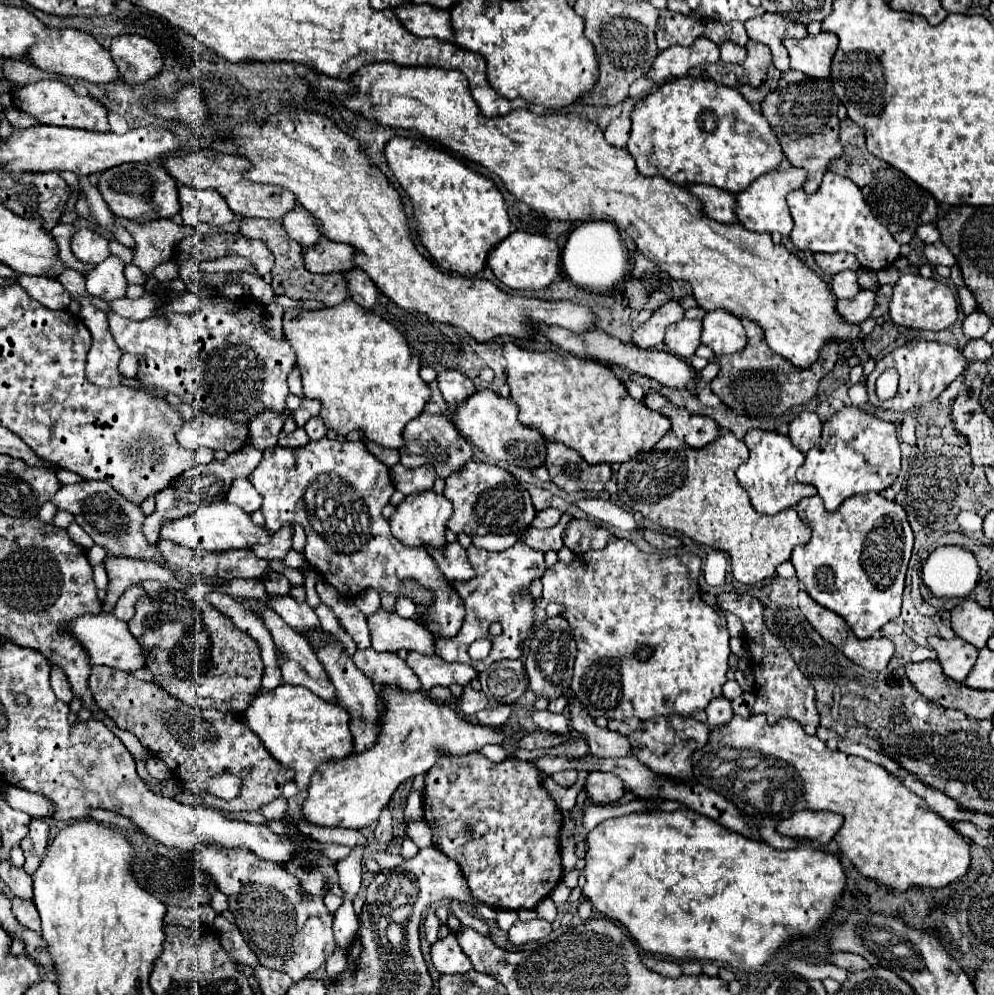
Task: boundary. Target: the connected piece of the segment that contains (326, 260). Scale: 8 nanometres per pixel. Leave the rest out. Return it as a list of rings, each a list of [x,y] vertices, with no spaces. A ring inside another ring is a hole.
[[[326,237],[320,239],[314,247],[304,251],[306,269],[312,273],[332,273],[332,271],[350,271],[354,269],[354,247],[346,243],[336,243]]]

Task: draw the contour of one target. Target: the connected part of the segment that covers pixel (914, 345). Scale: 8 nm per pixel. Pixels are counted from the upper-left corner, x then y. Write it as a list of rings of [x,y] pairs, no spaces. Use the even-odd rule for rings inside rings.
[[[912,339],[908,343],[904,343],[902,347],[890,351],[888,355],[884,355],[878,363],[876,369],[868,375],[868,399],[874,407],[882,407],[882,409],[892,409],[892,411],[910,411],[916,405],[934,401],[968,365],[968,359],[952,345],[944,345],[938,341],[926,341],[926,339]],[[888,367],[894,367],[900,373],[900,385],[898,385],[898,393],[888,399],[888,401],[880,401],[876,395],[876,379],[880,377],[880,373]]]

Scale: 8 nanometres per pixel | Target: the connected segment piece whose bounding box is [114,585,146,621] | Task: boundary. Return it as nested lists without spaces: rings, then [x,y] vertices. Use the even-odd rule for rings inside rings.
[[[132,585],[130,589],[126,589],[126,593],[120,597],[120,601],[116,603],[116,609],[114,609],[114,617],[116,619],[122,619],[122,621],[130,621],[132,615],[134,615],[134,603],[146,595],[144,589],[140,589],[138,585]]]

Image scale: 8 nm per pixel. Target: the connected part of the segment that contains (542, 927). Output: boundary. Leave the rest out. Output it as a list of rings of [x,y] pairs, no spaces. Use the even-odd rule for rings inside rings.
[[[532,919],[532,921],[516,921],[512,929],[508,931],[508,939],[512,945],[524,945],[530,941],[540,941],[546,935],[550,935],[552,925],[544,919]]]

